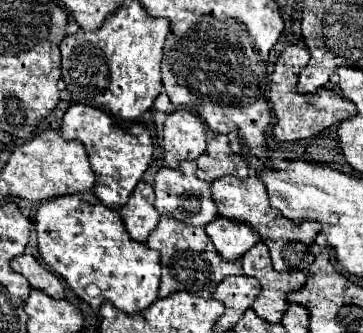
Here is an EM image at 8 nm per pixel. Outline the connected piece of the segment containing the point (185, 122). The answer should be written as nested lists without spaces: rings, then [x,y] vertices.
[[[176,109],[164,123],[162,159],[168,167],[178,167],[184,159],[198,159],[206,151],[206,139],[204,121],[186,109]]]

